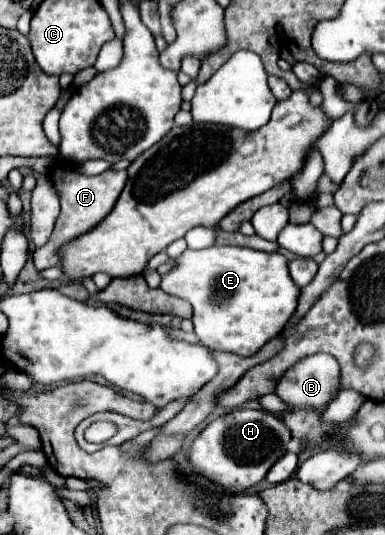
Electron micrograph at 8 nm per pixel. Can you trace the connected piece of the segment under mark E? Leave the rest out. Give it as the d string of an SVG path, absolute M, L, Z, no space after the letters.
M237 246L185 250L177 258L177 266L163 276L161 290L193 306L191 320L203 346L237 356L253 356L271 338L281 334L295 314L301 294L301 288L289 276L285 256Z

